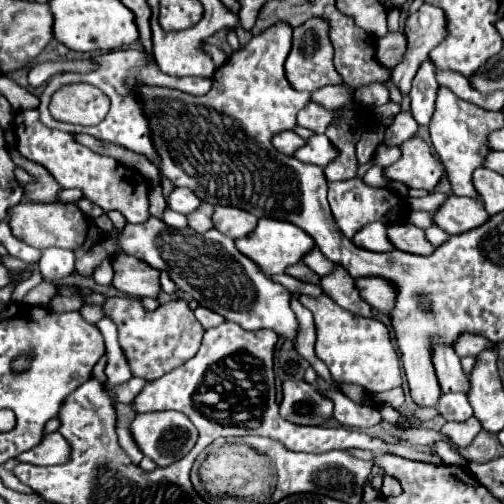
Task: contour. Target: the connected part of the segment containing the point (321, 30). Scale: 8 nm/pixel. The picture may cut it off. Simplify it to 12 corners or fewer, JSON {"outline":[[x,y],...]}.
{"outline":[[329,22],[293,28],[285,74],[299,92],[341,84],[329,58]]}

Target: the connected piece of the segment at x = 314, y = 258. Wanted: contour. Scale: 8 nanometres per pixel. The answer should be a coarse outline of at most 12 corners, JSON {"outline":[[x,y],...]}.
{"outline":[[317,246],[301,262],[315,274],[325,276],[333,270],[333,262],[319,252]]}

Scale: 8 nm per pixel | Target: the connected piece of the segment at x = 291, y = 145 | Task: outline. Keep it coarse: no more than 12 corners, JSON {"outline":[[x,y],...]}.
{"outline":[[279,132],[273,146],[291,156],[305,144],[295,132]]}

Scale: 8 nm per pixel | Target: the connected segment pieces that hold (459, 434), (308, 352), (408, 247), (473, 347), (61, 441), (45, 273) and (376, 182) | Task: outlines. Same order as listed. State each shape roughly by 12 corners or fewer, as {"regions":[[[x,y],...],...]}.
{"regions":[[[475,416],[441,428],[459,448],[467,448],[481,430]],[[295,296],[291,310],[299,322],[293,348],[313,366],[327,384],[331,378],[325,362],[315,354],[315,324],[311,312]],[[407,222],[387,226],[397,250],[431,254],[423,230]],[[469,332],[457,336],[453,350],[459,358],[473,356],[493,342]],[[47,434],[17,456],[21,462],[53,466],[67,462],[67,440]],[[45,248],[39,260],[43,280],[71,274],[71,250]],[[377,166],[367,170],[363,182],[367,186],[385,186],[381,168]]]}

